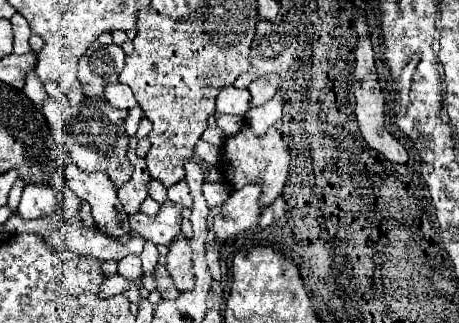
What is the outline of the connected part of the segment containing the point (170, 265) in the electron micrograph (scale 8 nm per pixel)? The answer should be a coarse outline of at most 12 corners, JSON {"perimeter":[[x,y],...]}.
{"perimeter":[[177,236],[167,254],[177,290],[193,288],[191,248]]}

